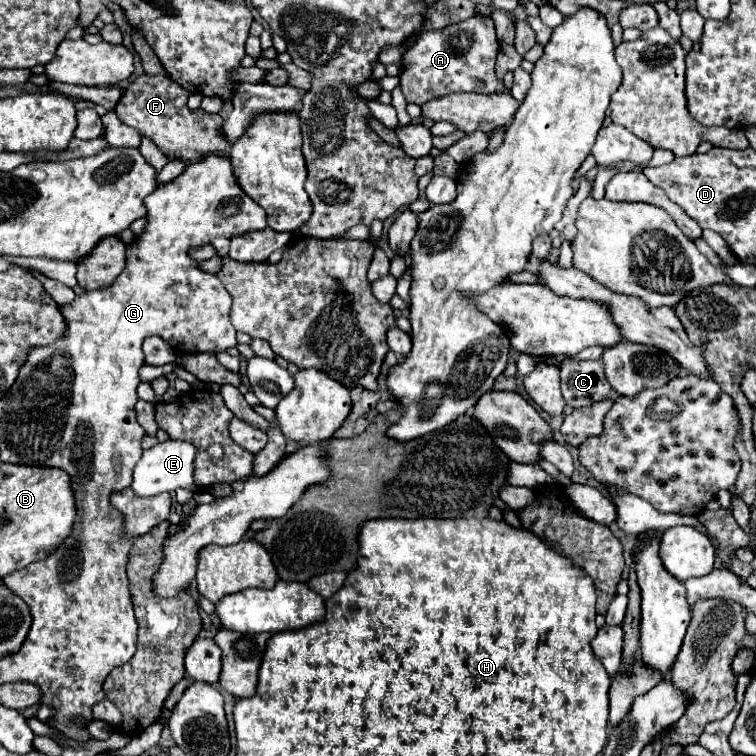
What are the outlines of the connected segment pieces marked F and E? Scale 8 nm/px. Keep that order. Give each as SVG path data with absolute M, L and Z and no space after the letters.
M166 74L138 76L124 90L124 94L116 106L118 118L124 124L136 128L142 136L150 138L170 158L194 162L206 154L228 156L230 146L226 146L226 140L222 140L222 134L220 134L220 128L224 122L220 118L220 114L206 114L204 110L190 110L186 104L188 92L182 88L168 88L168 84L174 84L174 82Z
M168 440L168 442L156 444L154 448L146 450L134 468L134 482L132 482L134 494L140 498L150 498L160 492L174 492L176 488L196 490L196 486L194 486L194 454L196 454L196 448L192 444L180 442L180 440Z

